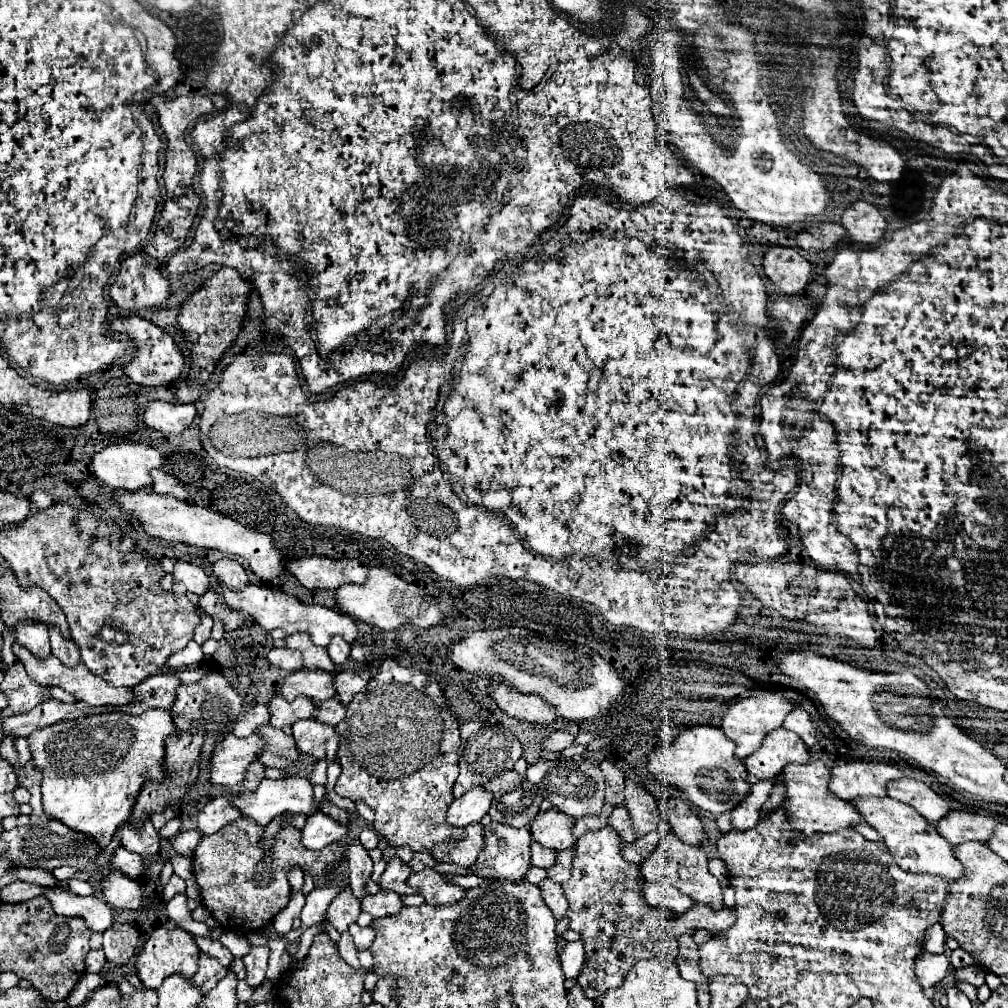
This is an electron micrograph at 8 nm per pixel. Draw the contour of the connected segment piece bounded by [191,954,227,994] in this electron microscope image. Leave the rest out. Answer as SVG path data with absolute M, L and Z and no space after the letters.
M201 954L201 958L199 958L199 970L197 970L197 974L191 978L191 984L197 986L203 994L207 994L211 988L215 988L215 984L217 984L225 974L227 974L227 970L221 966L219 960Z

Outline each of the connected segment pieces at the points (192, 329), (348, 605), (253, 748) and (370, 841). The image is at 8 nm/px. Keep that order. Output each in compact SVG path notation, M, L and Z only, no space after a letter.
M219 268L191 296L187 296L183 300L177 320L179 320L181 332L185 334L185 342L191 352L191 362L193 365L203 368L201 370L203 374L197 380L193 380L189 384L185 382L185 386L179 388L179 394L177 394L179 404L195 402L199 398L205 382L211 380L211 376L213 376L215 364L221 360L221 356L227 352L227 348L237 338L237 334L241 330L249 290L251 290L251 284L247 284L247 280L243 280L239 276L239 272L235 272L235 268Z
M383 566L369 568L365 584L343 584L335 590L335 602L343 614L359 618L381 630L397 630L403 624L429 628L441 624L441 610L437 604L417 586L401 580Z
M229 734L221 740L209 760L209 780L221 786L239 786L243 782L247 764L255 762L263 750L263 738L251 734L247 738L237 738Z
M365 826L365 828L361 830L359 840L361 840L361 844L363 844L367 850L377 848L377 844L379 844L379 836L377 836L377 834L373 832L373 828L369 828L369 826Z

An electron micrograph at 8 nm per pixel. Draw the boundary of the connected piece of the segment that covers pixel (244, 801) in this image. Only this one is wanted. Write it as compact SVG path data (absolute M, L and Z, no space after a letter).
M287 776L281 780L263 780L255 792L239 790L237 796L233 798L233 806L237 806L243 812L243 816L253 818L261 826L267 826L277 814L283 812L313 814L319 810L313 804L313 784L307 778L297 778L297 776Z

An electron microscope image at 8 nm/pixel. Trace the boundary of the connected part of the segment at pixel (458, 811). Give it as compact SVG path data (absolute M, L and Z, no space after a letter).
M481 786L473 788L471 792L453 800L453 804L449 806L449 812L447 812L447 824L465 828L469 824L481 822L481 818L489 810L489 804L491 804L491 796L487 796L487 790L483 790Z

